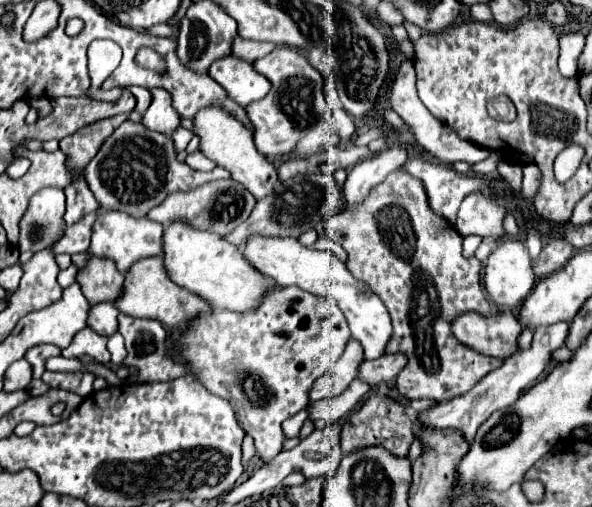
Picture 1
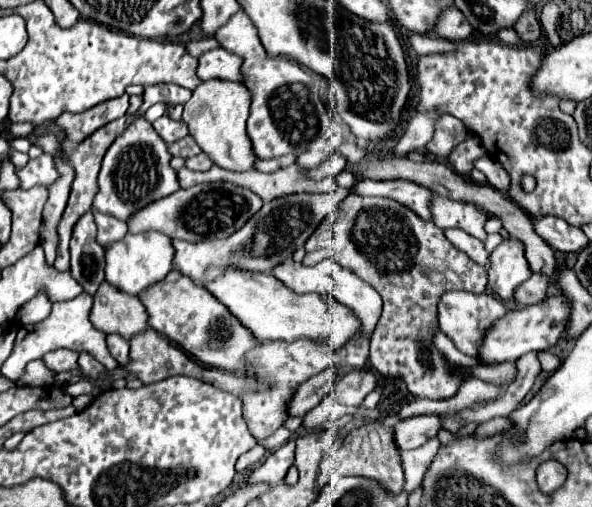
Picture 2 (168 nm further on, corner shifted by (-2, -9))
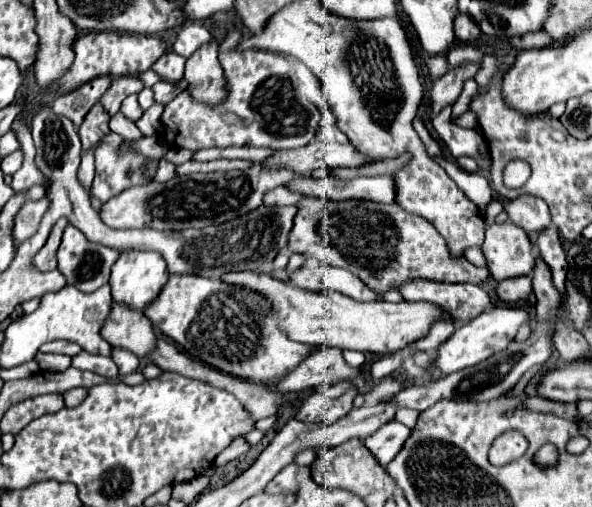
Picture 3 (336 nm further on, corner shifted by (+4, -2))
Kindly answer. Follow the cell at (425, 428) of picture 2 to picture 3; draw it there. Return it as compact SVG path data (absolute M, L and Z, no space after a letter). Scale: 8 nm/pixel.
M398 421L384 423L372 437L364 439L364 445L374 453L380 465L388 465L402 449L402 443L408 439L408 429Z

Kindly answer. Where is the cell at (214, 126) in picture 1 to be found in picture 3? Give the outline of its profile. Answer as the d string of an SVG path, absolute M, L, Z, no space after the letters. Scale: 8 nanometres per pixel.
M218 41L204 45L186 61L184 81L188 83L190 97L210 107L220 105L228 97L228 81L218 61Z

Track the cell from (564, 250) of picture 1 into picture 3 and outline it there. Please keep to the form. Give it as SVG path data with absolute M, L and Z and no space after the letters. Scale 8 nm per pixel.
M522 275L522 277L514 277L514 279L504 279L502 283L498 283L496 291L504 303L526 301L532 295L532 277Z

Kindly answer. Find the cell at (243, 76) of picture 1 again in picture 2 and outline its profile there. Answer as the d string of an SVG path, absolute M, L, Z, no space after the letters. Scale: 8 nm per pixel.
M224 48L208 50L202 56L198 56L198 78L200 80L220 78L220 80L242 82L240 64L242 64L242 58L226 52Z

